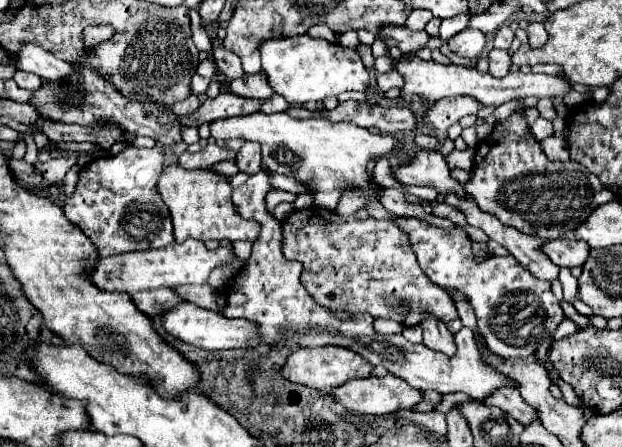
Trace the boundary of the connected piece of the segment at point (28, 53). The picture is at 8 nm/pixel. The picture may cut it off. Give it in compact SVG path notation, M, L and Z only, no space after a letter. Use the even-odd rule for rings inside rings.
M35 42L21 46L17 54L17 68L25 72L33 72L45 80L61 80L75 72L69 62L55 58L49 50L45 50L43 46Z

